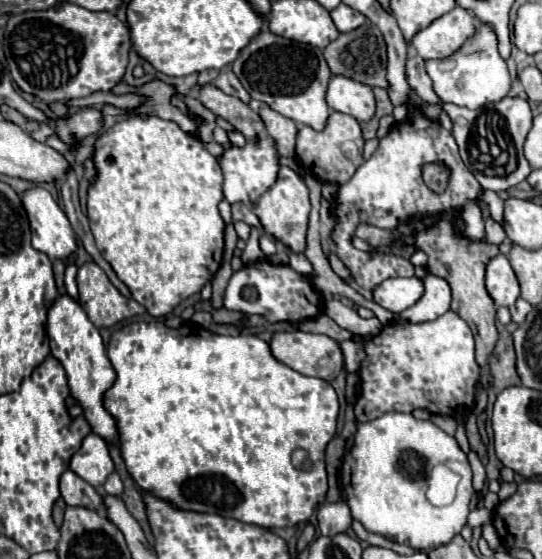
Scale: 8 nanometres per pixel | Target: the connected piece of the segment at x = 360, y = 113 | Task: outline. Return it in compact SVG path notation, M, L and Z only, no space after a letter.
M333 76L327 86L327 104L329 108L349 114L359 122L367 122L375 114L375 98L367 84L345 76Z

